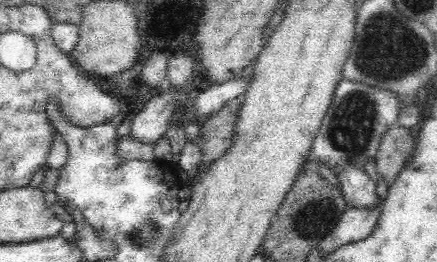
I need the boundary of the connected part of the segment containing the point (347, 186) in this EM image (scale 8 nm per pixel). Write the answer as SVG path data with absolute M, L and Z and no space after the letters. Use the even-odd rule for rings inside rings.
M348 163L336 173L336 177L340 185L338 188L343 194L347 207L382 207L383 200L375 194L376 183L369 178L361 166Z

